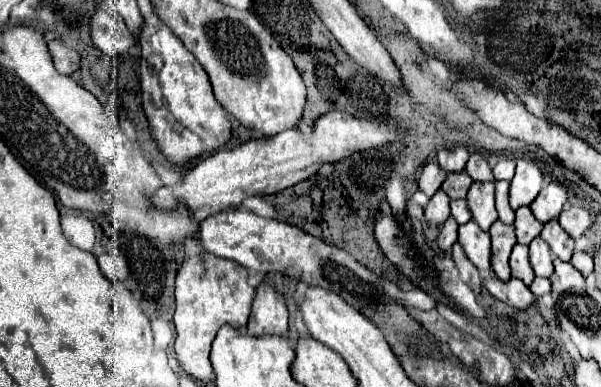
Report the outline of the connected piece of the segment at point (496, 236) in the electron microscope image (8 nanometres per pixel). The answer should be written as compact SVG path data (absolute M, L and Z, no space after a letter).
M496 221L488 233L492 239L492 259L490 259L492 271L496 277L500 277L500 281L508 281L510 279L508 259L510 259L512 247L516 243L514 225L504 225L504 223Z

